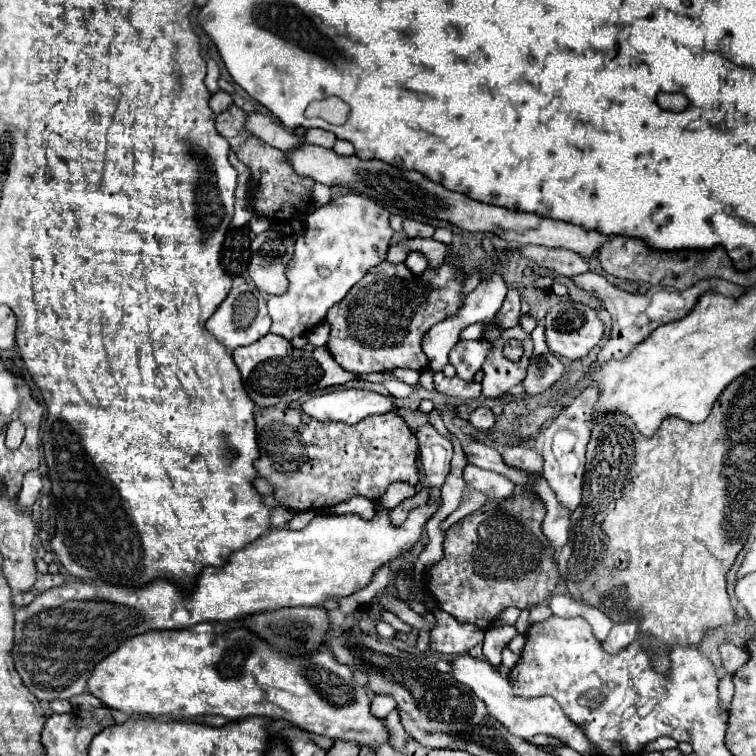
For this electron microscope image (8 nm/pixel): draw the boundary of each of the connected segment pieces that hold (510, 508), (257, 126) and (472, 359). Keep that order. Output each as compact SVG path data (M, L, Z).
M520 491L500 503L488 501L478 511L466 515L446 531L444 557L426 571L426 593L430 593L436 599L438 607L450 613L458 623L474 623L480 629L488 629L506 607L526 609L530 605L540 605L548 601L558 583L558 571L554 557L556 551L542 533L544 515L546 507L542 499Z
M248 113L246 117L246 131L258 139L262 139L264 143L280 149L280 151L286 151L288 147L294 147L296 143L304 143L302 137L294 135L292 131L288 131L286 127L282 125L276 125L270 117L262 115L262 113Z
M458 341L450 351L450 365L454 365L458 377L464 381L472 381L474 373L480 371L486 361L492 345L488 341Z

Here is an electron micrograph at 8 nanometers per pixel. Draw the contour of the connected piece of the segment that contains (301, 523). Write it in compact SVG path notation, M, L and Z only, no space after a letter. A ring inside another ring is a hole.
M306 511L306 513L296 513L292 519L290 519L290 523L286 523L286 527L288 529L304 529L312 519L314 519L314 511Z

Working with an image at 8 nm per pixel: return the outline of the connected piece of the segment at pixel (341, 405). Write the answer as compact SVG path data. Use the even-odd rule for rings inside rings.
M336 389L308 399L302 411L316 421L342 421L358 423L368 415L392 411L394 405L388 397L368 389Z

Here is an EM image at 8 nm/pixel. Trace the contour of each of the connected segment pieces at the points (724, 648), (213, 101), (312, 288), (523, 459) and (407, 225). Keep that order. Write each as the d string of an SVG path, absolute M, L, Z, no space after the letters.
M728 643L720 645L720 655L722 655L722 665L728 671L728 675L734 675L748 661L748 651L744 647L734 647Z
M218 91L218 93L214 93L212 97L210 97L210 109L218 115L220 111L224 111L226 107L230 107L232 105L232 97L226 93L226 91Z
M348 193L342 195L328 205L316 207L314 213L306 217L306 231L296 239L296 251L292 261L286 267L286 277L290 281L288 293L286 295L268 295L268 313L272 317L272 333L282 335L286 339L292 339L296 335L308 335L310 329L314 329L318 323L324 321L328 309L336 303L340 303L346 293L364 277L364 273L382 263L386 259L386 251L390 245L390 239L394 235L390 227L390 213L374 203L372 199L358 195L358 193Z
M504 445L502 447L502 459L516 469L524 469L528 473L540 473L542 471L542 457L528 447L522 445Z
M404 219L404 233L408 237L432 237L434 235L434 227L428 223L420 223L414 219Z

